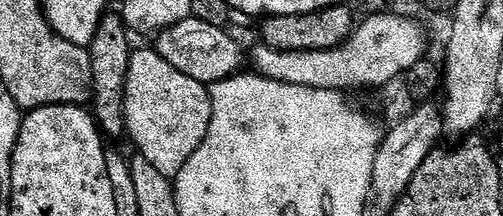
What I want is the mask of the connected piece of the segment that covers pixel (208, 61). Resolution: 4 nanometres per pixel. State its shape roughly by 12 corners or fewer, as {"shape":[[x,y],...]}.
{"shape":[[189,18],[154,51],[211,86],[237,75],[246,52],[230,33]]}

